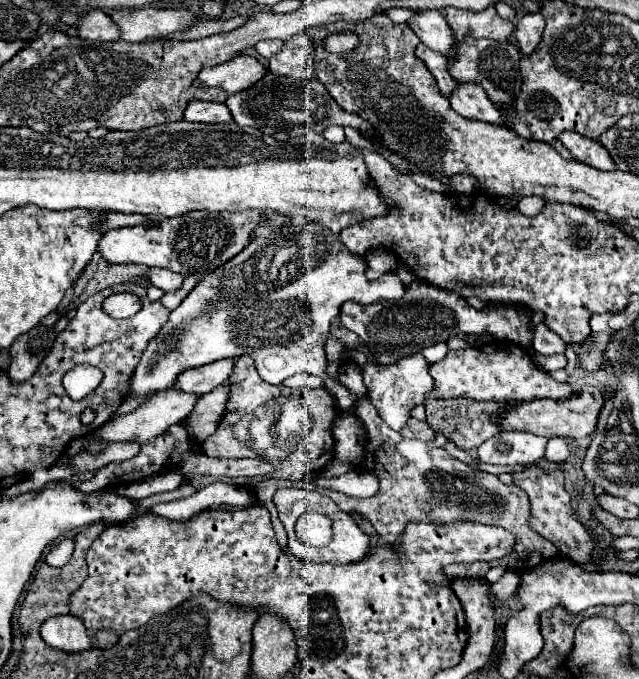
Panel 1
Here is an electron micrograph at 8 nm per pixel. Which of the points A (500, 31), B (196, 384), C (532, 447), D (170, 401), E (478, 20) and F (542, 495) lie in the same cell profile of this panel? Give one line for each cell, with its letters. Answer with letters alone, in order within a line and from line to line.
A E
B
C
D
F

